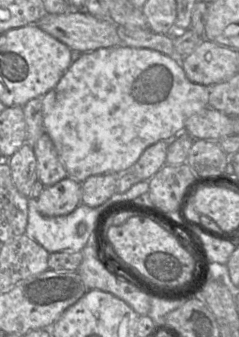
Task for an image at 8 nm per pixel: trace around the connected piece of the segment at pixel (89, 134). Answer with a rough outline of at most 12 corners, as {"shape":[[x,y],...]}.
{"shape":[[83,52],[44,95],[67,177],[126,172],[208,107],[180,61]]}

